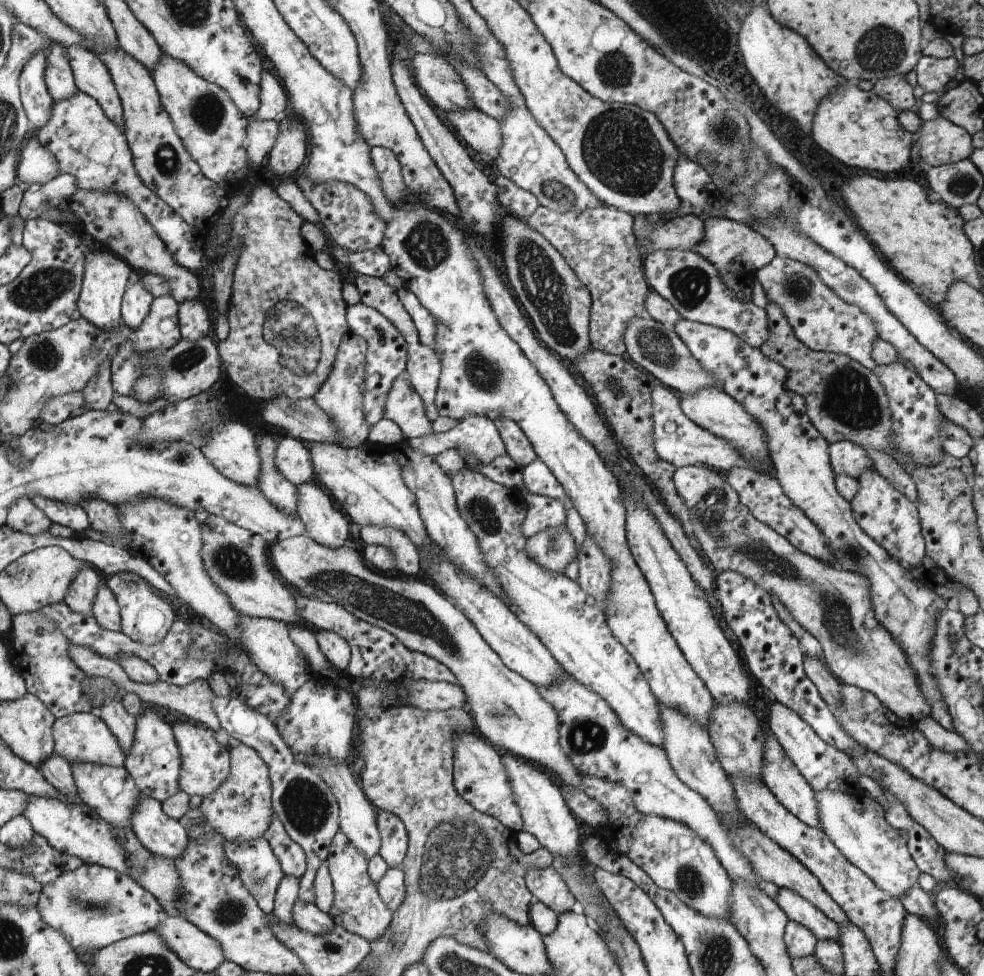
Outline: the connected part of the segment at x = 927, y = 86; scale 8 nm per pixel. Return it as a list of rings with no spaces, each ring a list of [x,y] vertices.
[[[922,55],[915,66],[917,84],[922,86],[925,92],[943,89],[950,80],[955,78],[958,67],[958,61],[954,55],[945,59]]]

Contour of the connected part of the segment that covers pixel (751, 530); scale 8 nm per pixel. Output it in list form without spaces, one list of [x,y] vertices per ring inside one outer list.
[[[690,465],[677,468],[673,474],[673,481],[678,494],[687,502],[689,510],[686,520],[690,532],[697,538],[700,548],[718,573],[738,571],[767,590],[775,602],[780,602],[788,608],[792,616],[809,633],[812,633],[818,642],[821,642],[823,661],[842,684],[854,685],[872,692],[898,718],[916,723],[921,718],[931,716],[929,700],[919,687],[917,678],[907,661],[906,653],[875,619],[871,605],[871,582],[868,577],[856,571],[845,571],[836,566],[830,566],[820,559],[800,552],[800,549],[787,538],[771,526],[760,522],[749,508],[740,502],[738,491],[728,484],[725,474],[712,467]]]

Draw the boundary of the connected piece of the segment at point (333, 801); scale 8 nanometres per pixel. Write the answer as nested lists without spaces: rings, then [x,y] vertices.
[[[236,694],[227,697],[215,696],[214,710],[221,728],[243,745],[253,748],[268,765],[271,780],[271,803],[292,840],[299,843],[306,852],[307,870],[299,878],[299,899],[303,903],[314,902],[314,879],[317,870],[330,856],[331,845],[339,830],[339,801],[331,787],[314,768],[301,763],[294,751],[284,742],[278,726],[266,715],[240,700]]]

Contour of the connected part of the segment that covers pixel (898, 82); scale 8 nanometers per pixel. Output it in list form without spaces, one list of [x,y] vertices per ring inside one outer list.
[[[902,75],[891,76],[873,83],[872,92],[889,102],[899,114],[902,111],[916,110],[918,101],[914,98],[914,89]]]

